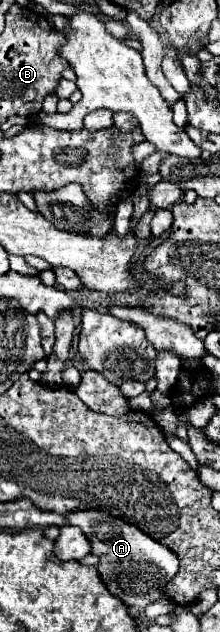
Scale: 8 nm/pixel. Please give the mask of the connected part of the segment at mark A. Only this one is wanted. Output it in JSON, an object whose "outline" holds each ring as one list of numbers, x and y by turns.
{"outline":[[70,511,66,513,66,525,80,527,90,541,90,553,100,557,98,573,106,589,118,597,124,605,144,611,150,601,164,595,162,587,176,575,178,557,168,547,156,543,136,525,122,521,120,517,102,511]]}

